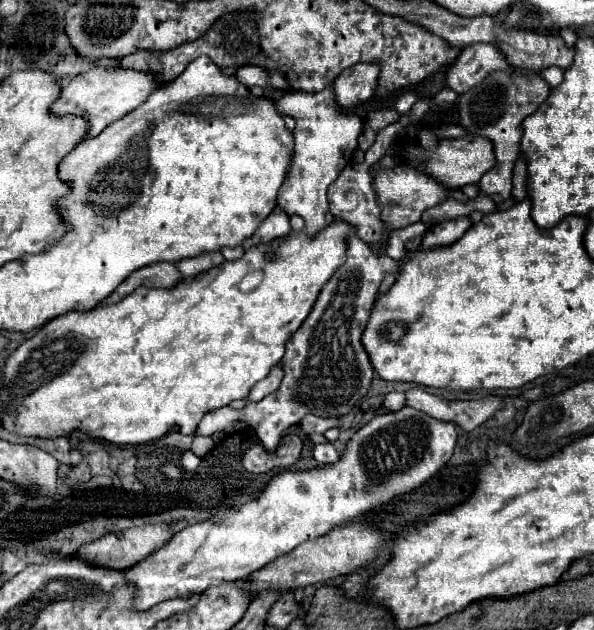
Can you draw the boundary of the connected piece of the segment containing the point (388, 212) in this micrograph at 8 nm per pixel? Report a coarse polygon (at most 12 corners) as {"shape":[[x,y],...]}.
{"shape":[[402,164],[374,174],[386,228],[420,222],[450,188]]}

